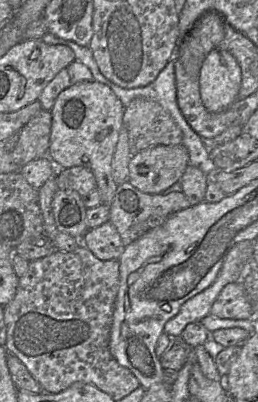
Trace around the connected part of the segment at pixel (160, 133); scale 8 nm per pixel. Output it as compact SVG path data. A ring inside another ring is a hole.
M145 98L132 100L124 109L123 127L129 137L132 155L157 145L182 144L182 131L175 123L169 112L159 103Z

